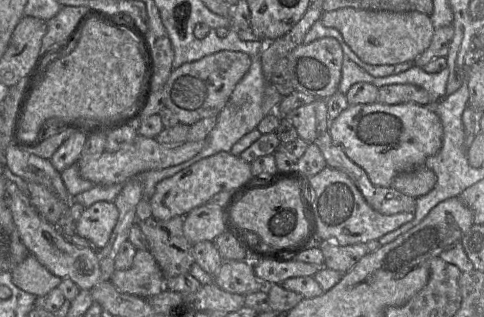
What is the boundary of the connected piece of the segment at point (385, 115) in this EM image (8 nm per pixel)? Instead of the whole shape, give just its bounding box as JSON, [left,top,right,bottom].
[329,102,443,187]

